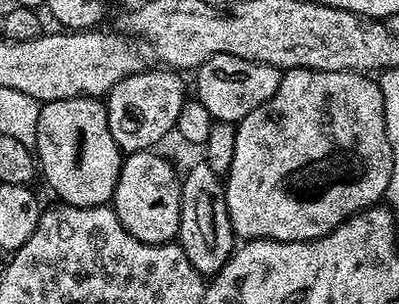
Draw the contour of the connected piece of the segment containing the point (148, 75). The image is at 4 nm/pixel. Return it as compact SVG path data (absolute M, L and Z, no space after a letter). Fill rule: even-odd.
M145 69L118 81L106 96L110 135L120 146L121 152L146 151L155 148L163 135L172 135L178 113L186 98L184 83L179 74L172 69L151 71ZM180 78L180 79L179 79Z

